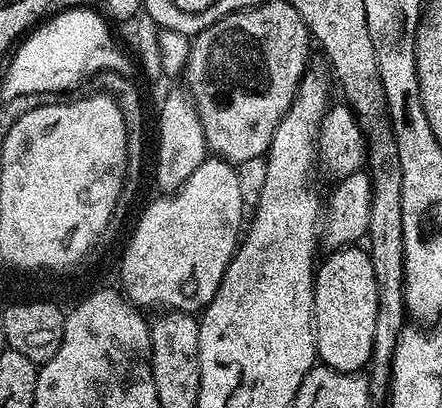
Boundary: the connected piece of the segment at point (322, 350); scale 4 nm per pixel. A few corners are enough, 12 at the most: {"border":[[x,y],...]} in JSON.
{"border":[[368,249],[316,267],[317,357],[361,372],[373,357],[375,268]]}

